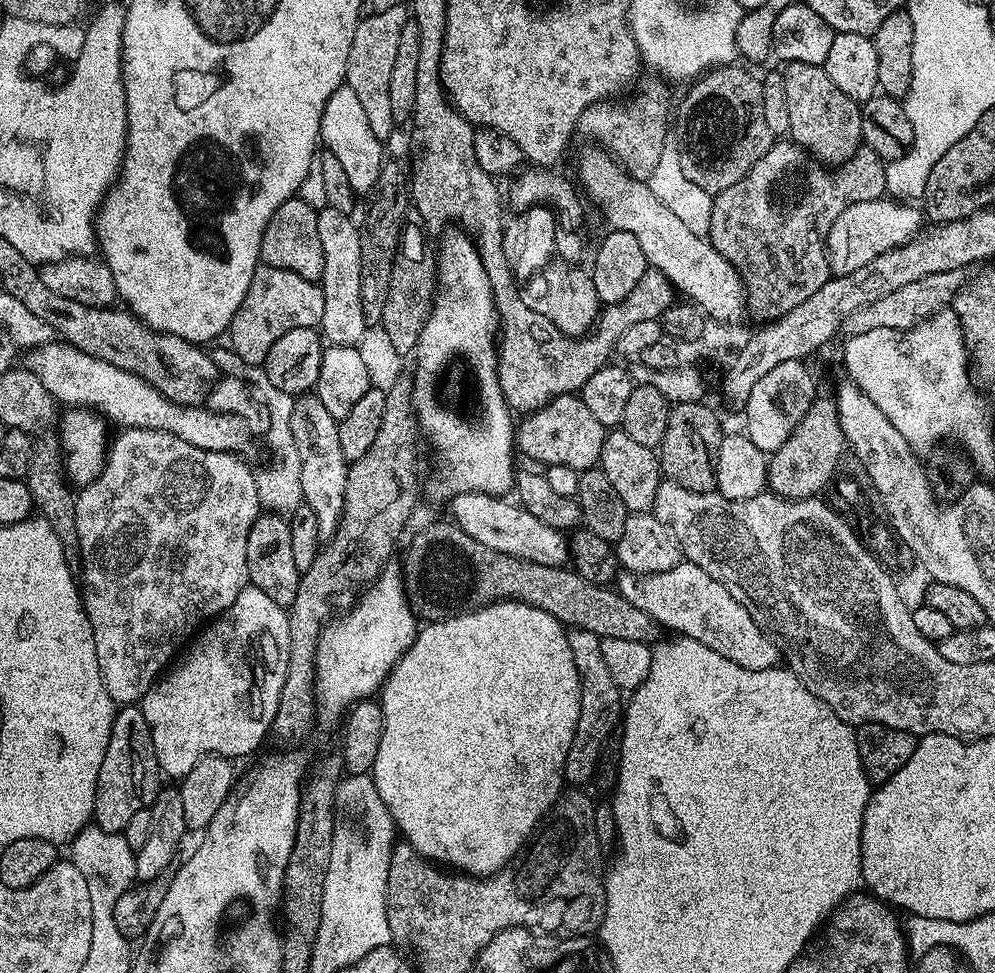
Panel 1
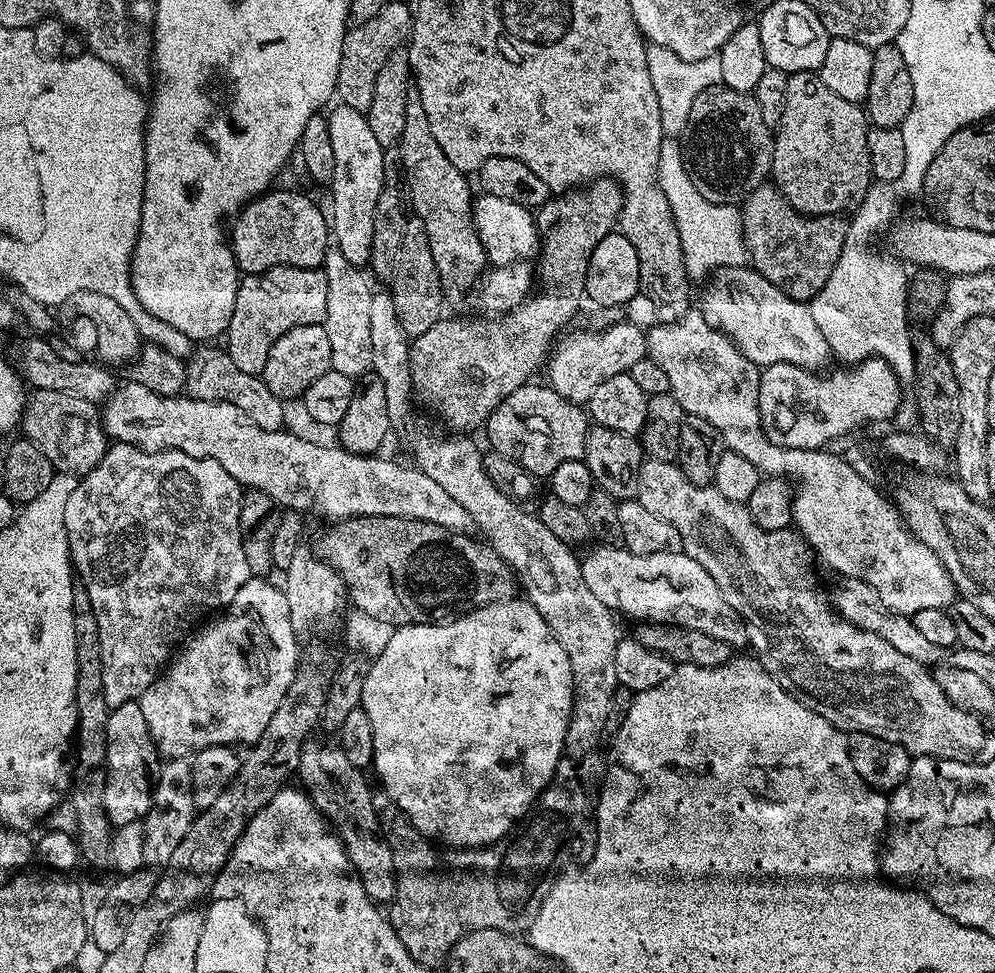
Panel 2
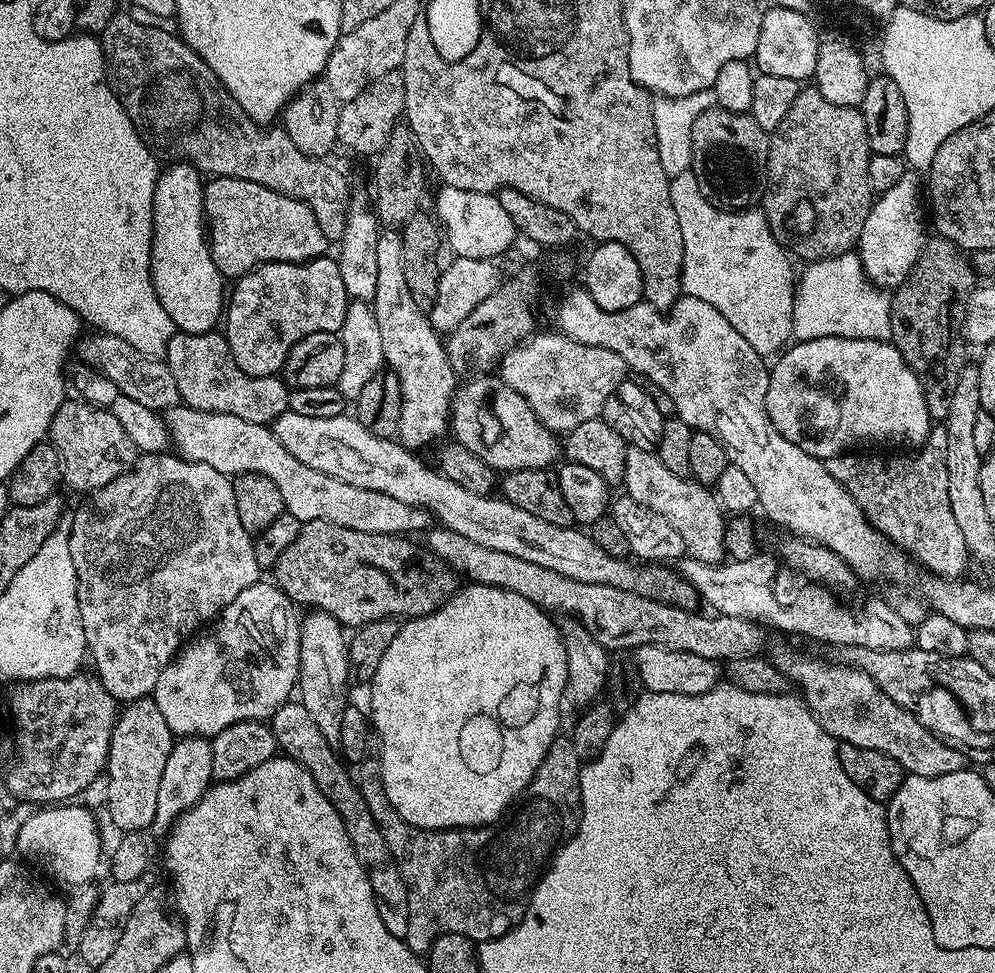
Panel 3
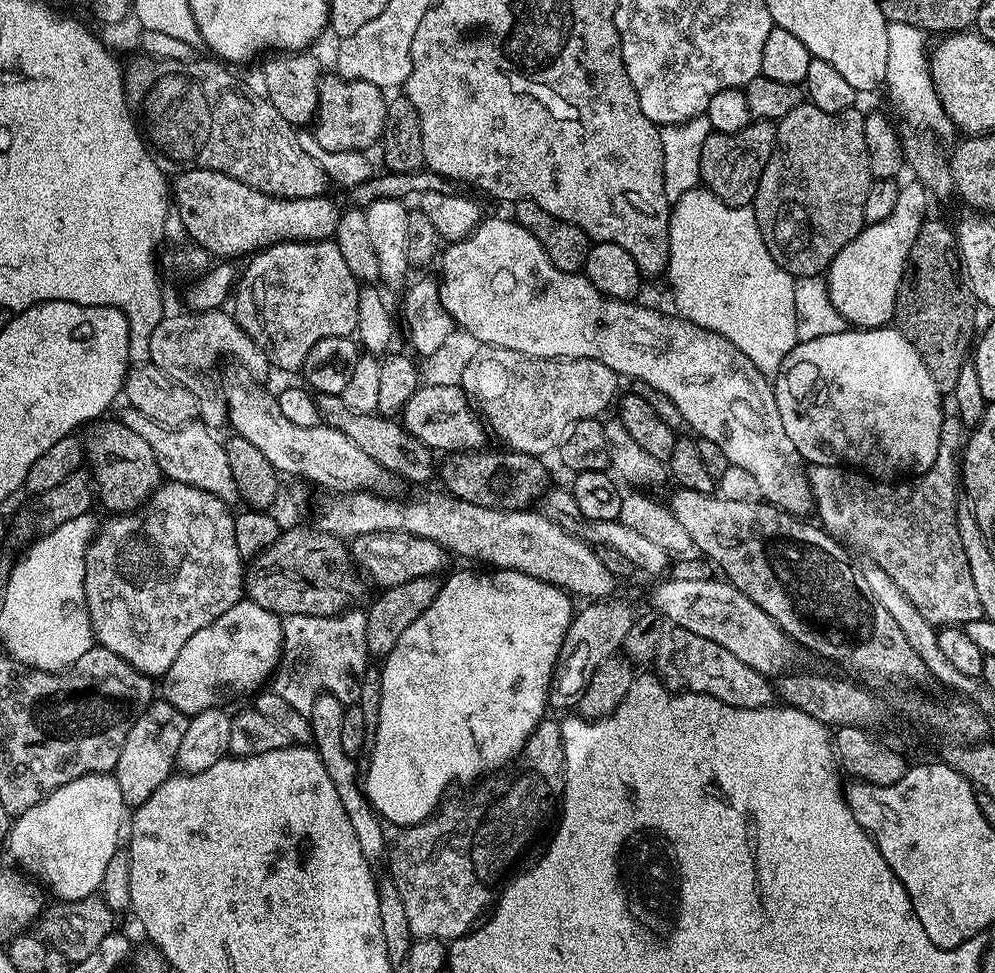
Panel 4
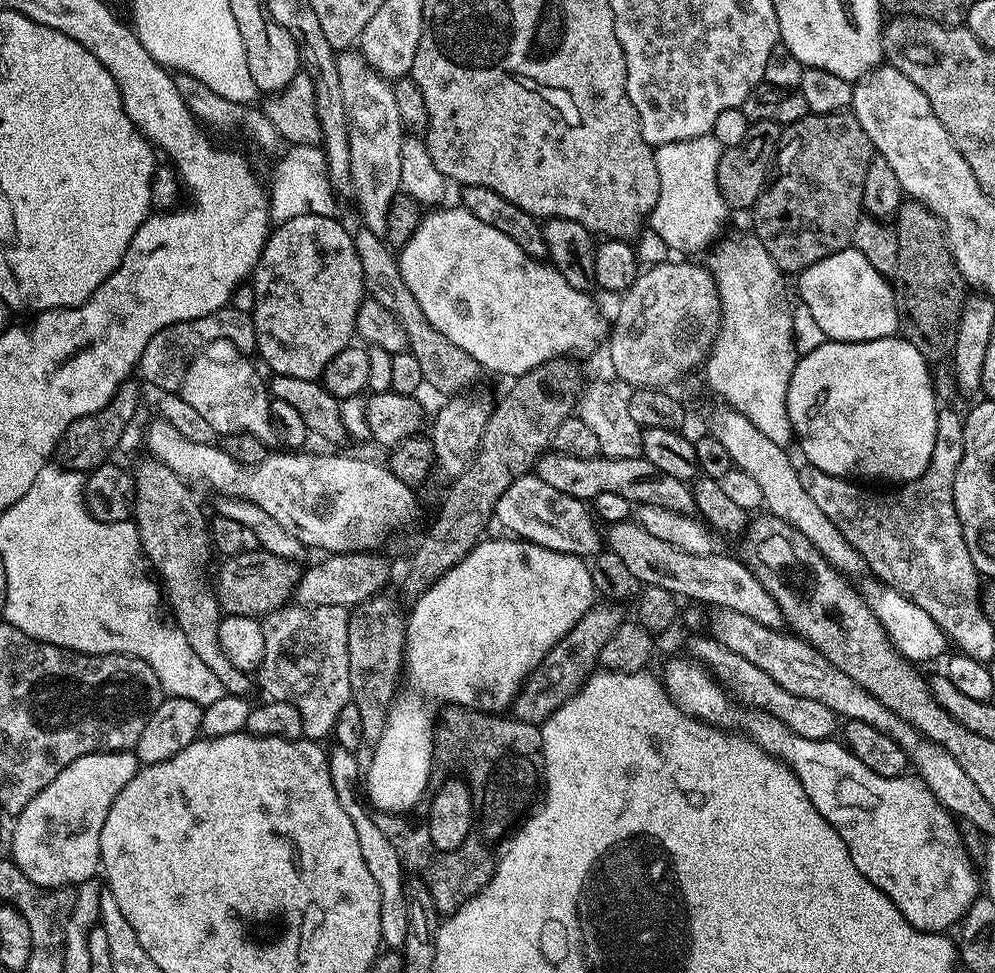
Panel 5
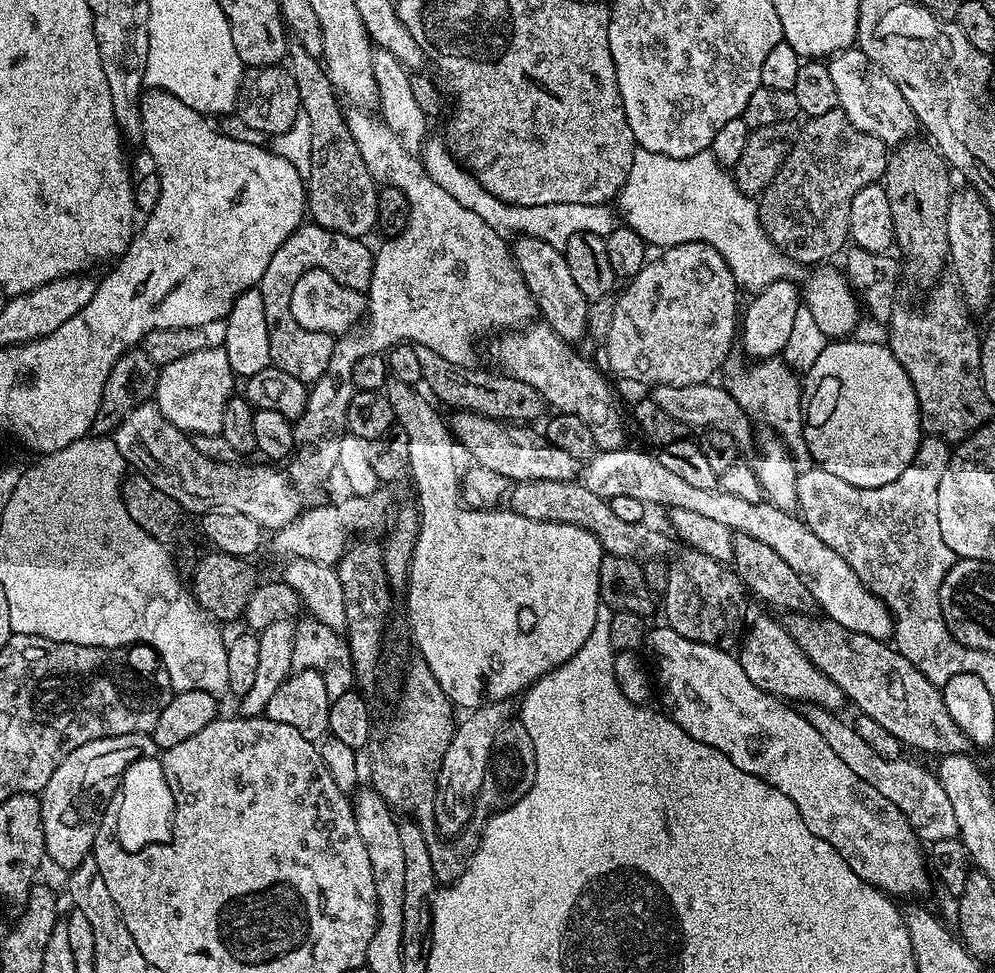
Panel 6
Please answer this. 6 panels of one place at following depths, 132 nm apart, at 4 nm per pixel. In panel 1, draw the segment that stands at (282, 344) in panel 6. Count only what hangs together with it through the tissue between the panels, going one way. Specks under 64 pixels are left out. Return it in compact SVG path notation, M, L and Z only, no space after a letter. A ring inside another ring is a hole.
M261 263L254 270L254 278L250 278L250 290L246 290L242 306L238 306L230 322L227 343L236 351L238 358L242 358L242 362L263 365L266 354L270 354L270 346L274 346L282 334L290 334L290 330L295 328L319 329L325 307L324 295L317 281Z

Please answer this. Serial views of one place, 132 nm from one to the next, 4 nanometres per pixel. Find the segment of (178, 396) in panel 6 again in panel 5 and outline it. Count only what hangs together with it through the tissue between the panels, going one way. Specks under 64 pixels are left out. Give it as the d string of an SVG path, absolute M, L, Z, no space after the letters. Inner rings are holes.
M228 338L207 341L193 356L178 394L186 398L186 402L190 402L190 406L210 422L210 426L214 426L217 434L245 432L271 445L276 435L270 422L269 385L232 343Z

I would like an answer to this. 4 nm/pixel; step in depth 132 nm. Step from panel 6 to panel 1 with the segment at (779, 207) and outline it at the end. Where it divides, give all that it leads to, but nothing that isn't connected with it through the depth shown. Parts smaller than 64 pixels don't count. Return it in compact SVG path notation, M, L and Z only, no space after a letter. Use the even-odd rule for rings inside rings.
M787 62L782 71L786 82L786 106L790 109L791 139L821 165L836 166L847 160L862 144L860 104L846 98L819 64Z

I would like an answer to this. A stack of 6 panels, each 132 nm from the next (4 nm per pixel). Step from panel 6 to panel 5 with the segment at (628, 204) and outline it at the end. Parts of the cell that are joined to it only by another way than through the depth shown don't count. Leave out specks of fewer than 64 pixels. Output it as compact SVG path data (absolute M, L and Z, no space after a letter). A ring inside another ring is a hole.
M710 134L682 142L661 144L655 149L660 197L648 216L647 223L673 253L703 253L711 249L725 231L724 219L730 215L730 209L718 190L718 162L724 149L718 138Z

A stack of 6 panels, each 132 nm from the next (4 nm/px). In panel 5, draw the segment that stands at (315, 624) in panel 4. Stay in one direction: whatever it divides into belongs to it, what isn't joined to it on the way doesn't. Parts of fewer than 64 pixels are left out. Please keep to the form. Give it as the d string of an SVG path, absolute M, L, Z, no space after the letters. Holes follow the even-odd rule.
M288 604L283 608L272 611L266 617L261 619L263 626L263 661L256 670L256 682L267 699L274 701L286 702L294 706L303 720L303 737L308 740L321 741L322 737L333 733L336 727L337 716L342 707L351 703L352 691L350 690L350 672L349 672L349 609L340 605L318 605L318 606L304 606L299 604Z

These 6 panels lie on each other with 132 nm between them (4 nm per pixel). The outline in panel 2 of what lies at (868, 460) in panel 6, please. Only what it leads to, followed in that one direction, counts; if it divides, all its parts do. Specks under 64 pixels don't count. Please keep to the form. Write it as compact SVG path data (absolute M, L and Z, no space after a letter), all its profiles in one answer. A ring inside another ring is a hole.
M869 358L841 369L829 376L793 364L772 364L763 369L758 386L758 414L766 438L783 448L820 450L863 424L895 417L902 403L902 384L897 371L886 361Z

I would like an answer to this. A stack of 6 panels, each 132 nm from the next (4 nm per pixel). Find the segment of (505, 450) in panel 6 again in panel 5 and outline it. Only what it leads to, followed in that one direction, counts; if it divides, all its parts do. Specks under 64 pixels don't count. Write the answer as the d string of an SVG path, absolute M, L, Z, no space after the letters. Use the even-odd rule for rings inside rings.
M549 450L537 460L534 473L564 494L585 502L592 501L598 494L622 494L622 498L626 498L633 506L649 504L663 506L666 510L675 512L696 512L691 487L670 474L662 474L662 470L658 470L654 462L644 459L643 455L634 458L610 458L601 455L594 458L570 458L570 454Z

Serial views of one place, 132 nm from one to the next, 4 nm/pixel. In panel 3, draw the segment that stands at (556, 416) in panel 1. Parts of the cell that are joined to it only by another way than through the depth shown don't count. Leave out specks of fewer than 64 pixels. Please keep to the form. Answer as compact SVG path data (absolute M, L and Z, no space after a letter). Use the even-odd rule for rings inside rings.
M480 374L469 380L472 381L465 388L457 387L452 397L450 432L455 443L466 446L470 454L476 454L500 474L552 468L561 459L562 444L557 433L540 421L522 394L503 387L492 374Z

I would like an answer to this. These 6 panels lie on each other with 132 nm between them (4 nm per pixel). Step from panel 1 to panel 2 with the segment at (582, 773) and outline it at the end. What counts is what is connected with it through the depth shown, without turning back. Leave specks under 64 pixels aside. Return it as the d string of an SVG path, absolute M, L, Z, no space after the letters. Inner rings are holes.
M373 291L370 302L371 371L376 372L378 378L382 378L382 386L386 386L386 410L390 414L392 428L400 431L401 438L412 451L411 463L420 468L422 474L434 478L434 482L438 482L438 486L442 486L442 490L446 490L462 506L466 506L475 527L484 531L483 539L512 567L523 595L536 607L538 614L542 614L554 638L562 642L574 674L572 713L564 739L564 756L579 762L601 747L602 726L606 726L618 687L614 674L614 650L618 650L622 632L616 625L617 617L613 609L602 606L602 602L598 602L598 598L594 598L594 593L586 587L580 569L581 559L572 553L575 552L573 545L562 542L558 534L542 526L539 515L523 512L520 509L523 507L508 492L494 486L484 469L481 449L476 449L471 435L443 436L427 428L416 417L412 409L414 393L408 361L410 338L402 330L390 292L381 291Z

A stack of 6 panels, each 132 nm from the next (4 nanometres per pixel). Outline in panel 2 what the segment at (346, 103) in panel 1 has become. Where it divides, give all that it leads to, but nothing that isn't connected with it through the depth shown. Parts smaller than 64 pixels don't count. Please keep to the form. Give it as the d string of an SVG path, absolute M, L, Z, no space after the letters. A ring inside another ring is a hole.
M337 103L335 107L326 116L330 146L334 146L330 232L334 237L335 247L346 254L348 261L364 266L370 258L370 242L374 242L374 206L378 206L378 194L384 186L385 145L374 138L374 130L370 130L370 122L365 113L342 103Z

